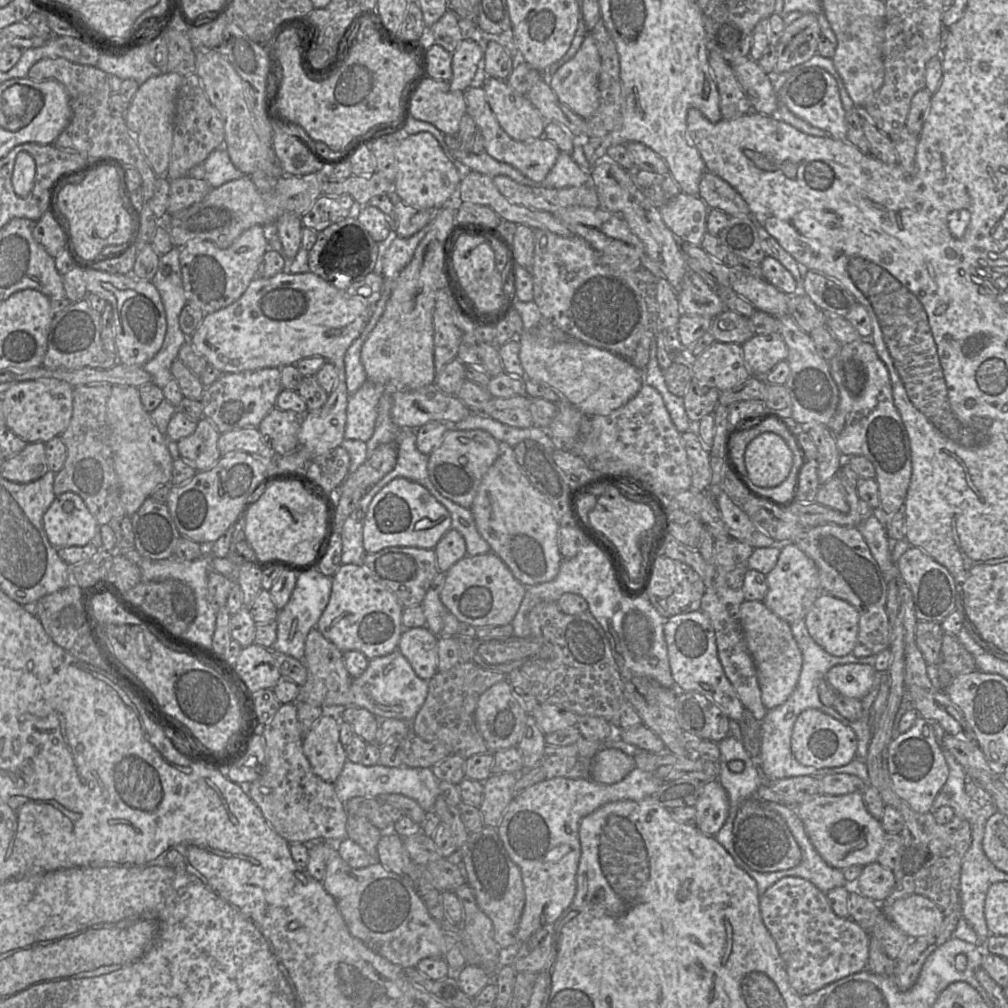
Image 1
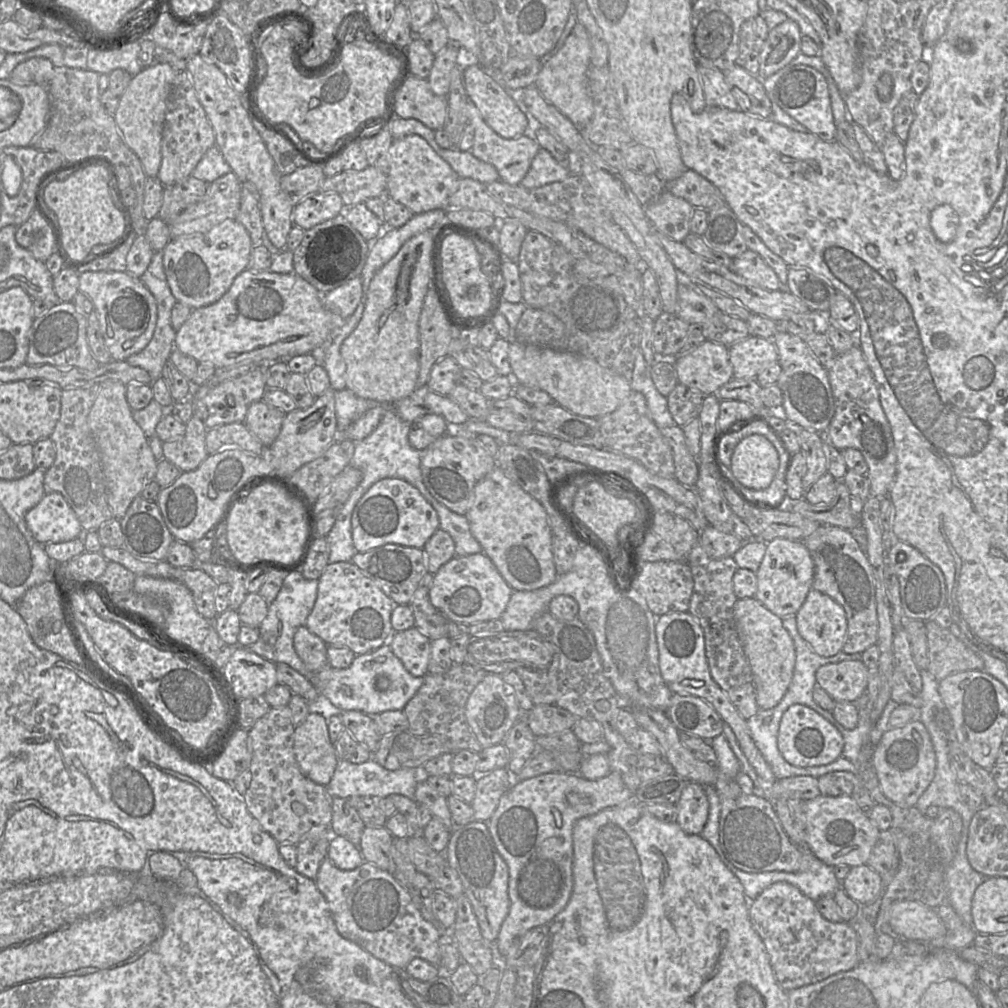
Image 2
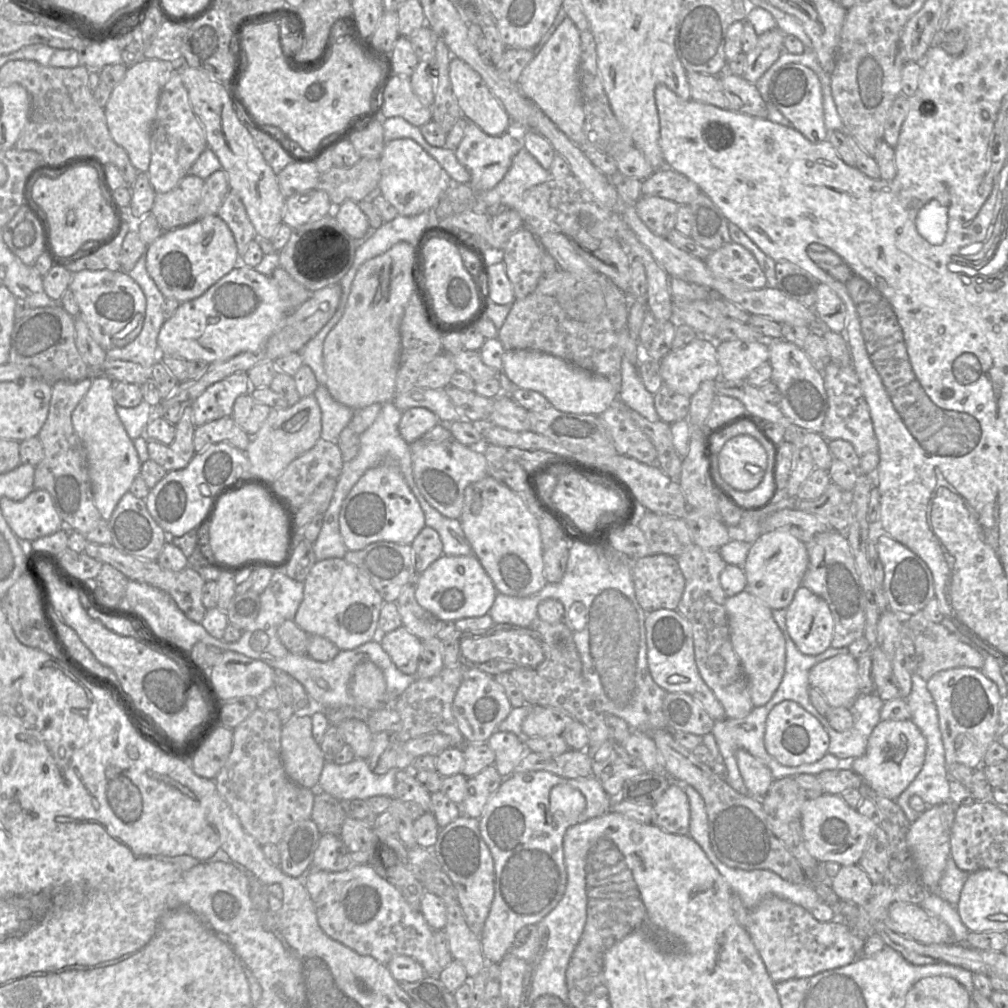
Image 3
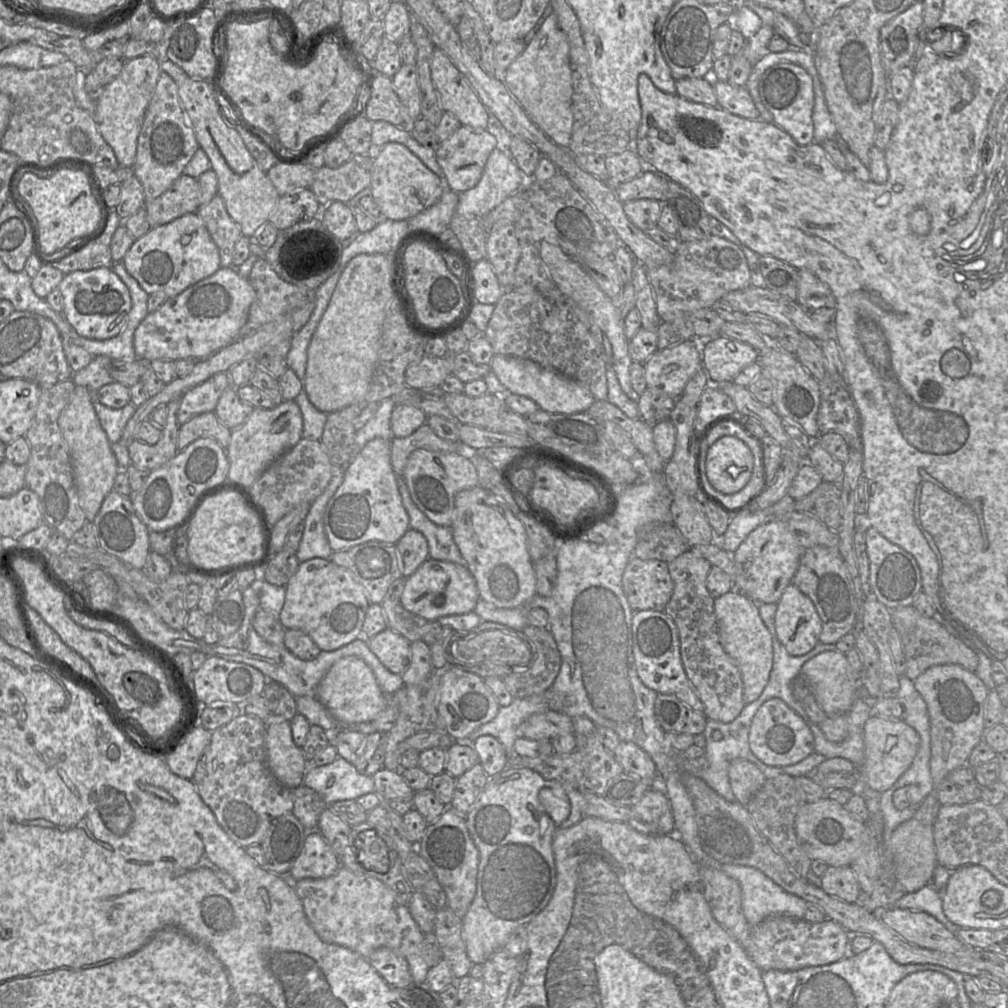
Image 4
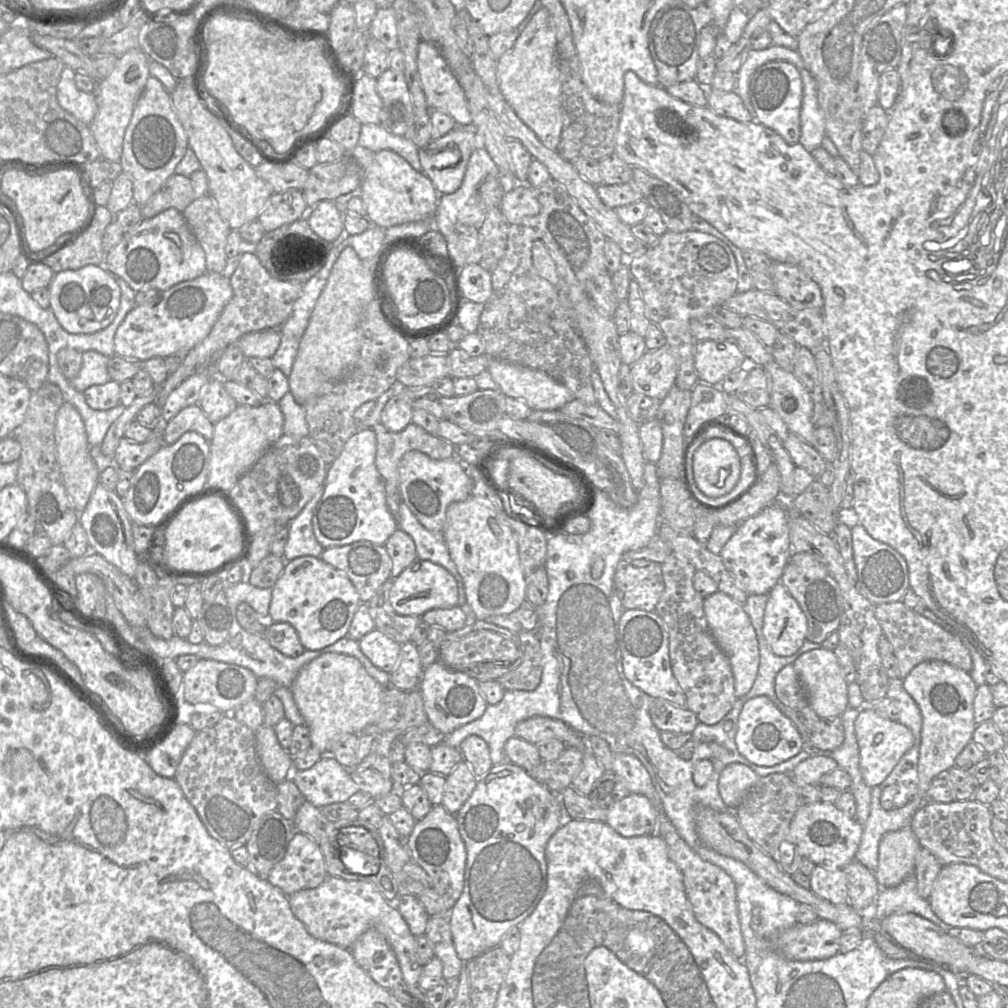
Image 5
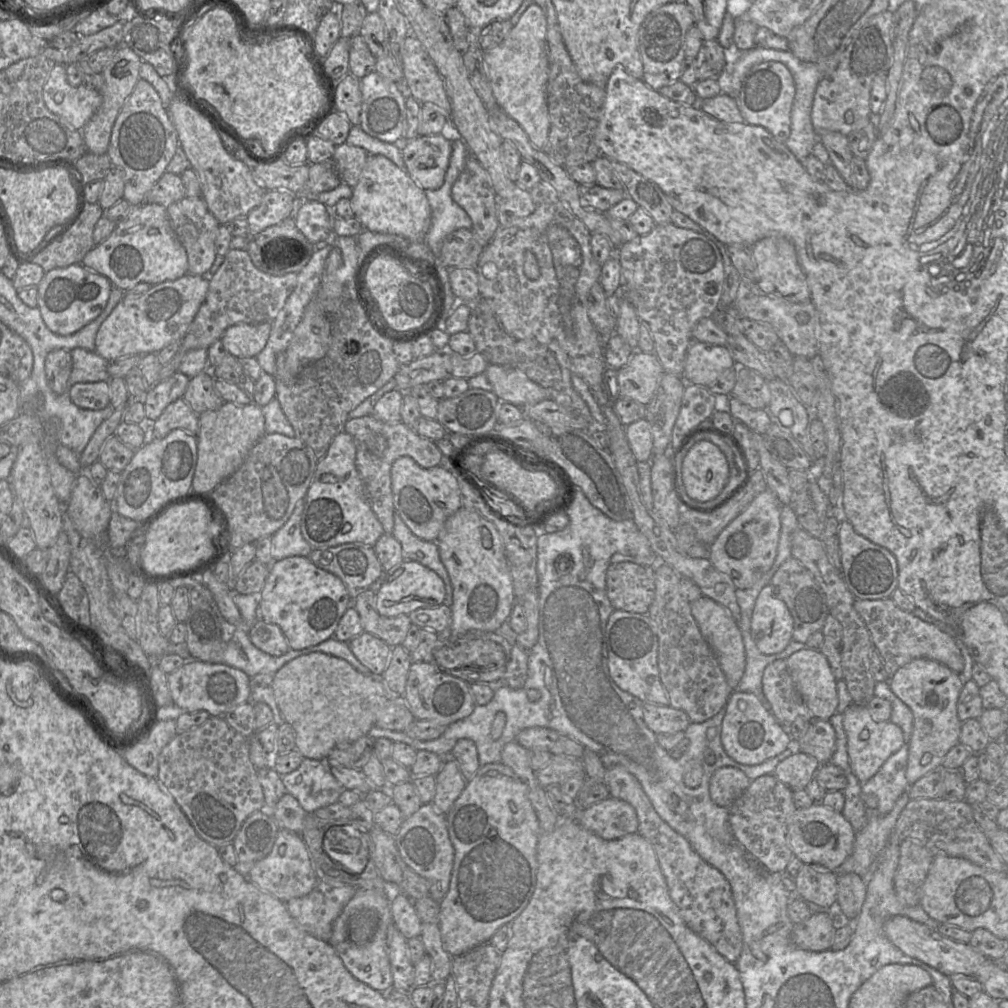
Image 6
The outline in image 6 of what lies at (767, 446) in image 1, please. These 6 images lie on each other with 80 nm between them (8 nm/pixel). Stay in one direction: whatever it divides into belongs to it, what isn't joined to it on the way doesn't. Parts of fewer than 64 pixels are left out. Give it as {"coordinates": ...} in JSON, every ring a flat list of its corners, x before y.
{"coordinates":[[708,441,690,445,681,462,687,496,696,502,715,499,727,484,729,465,719,447]]}

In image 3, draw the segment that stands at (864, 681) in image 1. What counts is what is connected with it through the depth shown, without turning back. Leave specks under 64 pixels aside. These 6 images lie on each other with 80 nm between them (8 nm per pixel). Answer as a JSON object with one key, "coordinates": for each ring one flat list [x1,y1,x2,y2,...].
{"coordinates":[[837,655,816,664,809,672,811,688,818,689,830,707,850,708,860,695,858,664,851,655]]}

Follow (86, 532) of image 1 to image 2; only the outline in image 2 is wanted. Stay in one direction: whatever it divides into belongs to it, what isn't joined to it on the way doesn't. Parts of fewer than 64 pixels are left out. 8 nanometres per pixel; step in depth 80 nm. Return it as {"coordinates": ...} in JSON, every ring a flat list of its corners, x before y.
{"coordinates":[[46,493,25,515,27,528,41,544,68,542,83,534,70,505,59,493]]}

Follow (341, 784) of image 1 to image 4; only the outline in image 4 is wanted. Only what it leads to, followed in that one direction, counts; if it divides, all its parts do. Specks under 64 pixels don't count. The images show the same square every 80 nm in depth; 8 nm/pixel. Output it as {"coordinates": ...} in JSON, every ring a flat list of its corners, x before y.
{"coordinates":[[340,757,330,764,308,768,303,785,314,790,328,805,356,800,375,791,372,776,365,775]]}

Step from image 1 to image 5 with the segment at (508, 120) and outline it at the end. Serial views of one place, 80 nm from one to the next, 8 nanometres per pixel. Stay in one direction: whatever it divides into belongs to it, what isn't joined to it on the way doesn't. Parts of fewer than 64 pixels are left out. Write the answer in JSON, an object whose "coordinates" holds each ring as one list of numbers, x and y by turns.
{"coordinates":[[420,42,417,67,421,87,431,110,443,110,460,125,471,125,465,92,433,42]]}

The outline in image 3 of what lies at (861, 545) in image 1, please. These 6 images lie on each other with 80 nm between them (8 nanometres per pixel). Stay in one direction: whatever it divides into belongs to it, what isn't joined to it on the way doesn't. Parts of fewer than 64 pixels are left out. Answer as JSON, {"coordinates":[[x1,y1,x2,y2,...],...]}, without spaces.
{"coordinates":[[830,529,817,535,806,546,809,563,801,586,828,604,834,619,831,646,833,648,848,647,864,636,867,601,849,543,844,533]]}

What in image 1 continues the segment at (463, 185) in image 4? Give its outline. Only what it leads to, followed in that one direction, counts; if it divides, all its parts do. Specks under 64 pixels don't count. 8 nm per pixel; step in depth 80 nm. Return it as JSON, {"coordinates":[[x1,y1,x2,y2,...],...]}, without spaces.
{"coordinates":[[470,86,464,91,467,114,473,119,484,140,485,153,519,170,526,178,541,183,553,168,561,154,558,147,545,138,518,141,510,137,500,126,487,101,483,86]]}

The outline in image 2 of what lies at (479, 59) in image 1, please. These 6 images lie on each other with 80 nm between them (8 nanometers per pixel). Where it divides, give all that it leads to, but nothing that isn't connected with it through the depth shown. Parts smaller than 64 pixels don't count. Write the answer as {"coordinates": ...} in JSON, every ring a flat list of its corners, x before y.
{"coordinates":[[449,43,441,54,435,55,431,71,426,78,431,90,436,95,446,96,454,68,465,68,473,64,478,64,475,56,458,45]]}

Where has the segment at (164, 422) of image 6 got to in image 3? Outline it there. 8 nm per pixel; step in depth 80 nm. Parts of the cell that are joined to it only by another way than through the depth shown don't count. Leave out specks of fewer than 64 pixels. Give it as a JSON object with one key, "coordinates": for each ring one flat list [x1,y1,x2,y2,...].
{"coordinates":[[223,417,196,427,194,447,200,452,210,445,226,443,245,451,250,442,250,435,231,417]]}

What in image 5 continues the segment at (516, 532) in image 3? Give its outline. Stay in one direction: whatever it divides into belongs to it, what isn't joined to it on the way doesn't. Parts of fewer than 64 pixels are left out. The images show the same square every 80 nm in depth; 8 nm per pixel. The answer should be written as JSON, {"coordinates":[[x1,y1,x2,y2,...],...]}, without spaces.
{"coordinates":[[471,496,464,501,453,502,447,509,442,533,460,577,464,594,464,605,462,606,469,609,468,623,487,620,491,616,507,615,523,605,526,601,526,577,520,563,517,538,506,522,506,513,501,507,500,511,497,511,489,500]]}

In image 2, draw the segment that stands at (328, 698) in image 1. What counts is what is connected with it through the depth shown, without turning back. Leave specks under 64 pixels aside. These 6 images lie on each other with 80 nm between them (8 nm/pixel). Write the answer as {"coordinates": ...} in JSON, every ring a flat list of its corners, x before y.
{"coordinates":[[305,626,296,630,293,646,311,673,318,674,332,667,327,658,328,645]]}

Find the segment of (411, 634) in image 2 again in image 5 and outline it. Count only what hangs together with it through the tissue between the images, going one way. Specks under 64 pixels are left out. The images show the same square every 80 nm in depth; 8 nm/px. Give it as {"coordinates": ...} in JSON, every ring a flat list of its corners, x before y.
{"coordinates":[[373,630,359,641,361,651,380,670,391,673,398,664,401,644,378,630]]}

